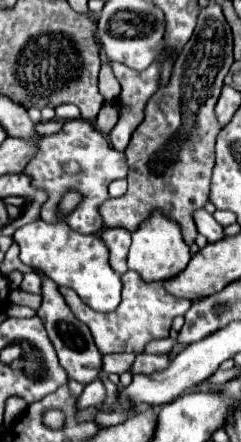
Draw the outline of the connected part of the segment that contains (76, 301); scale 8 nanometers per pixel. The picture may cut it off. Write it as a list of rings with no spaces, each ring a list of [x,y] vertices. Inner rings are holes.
[[[132,270],[122,276],[122,302],[114,312],[108,312],[108,314],[94,312],[70,288],[60,288],[60,294],[64,296],[66,304],[74,312],[74,316],[90,328],[94,342],[102,354],[112,354],[112,352],[140,354],[150,340],[166,338],[170,332],[172,320],[176,316],[184,316],[188,312],[188,308],[192,306],[192,302],[168,294],[164,284],[160,284],[160,282],[152,282],[152,284],[142,282],[142,278]]]

